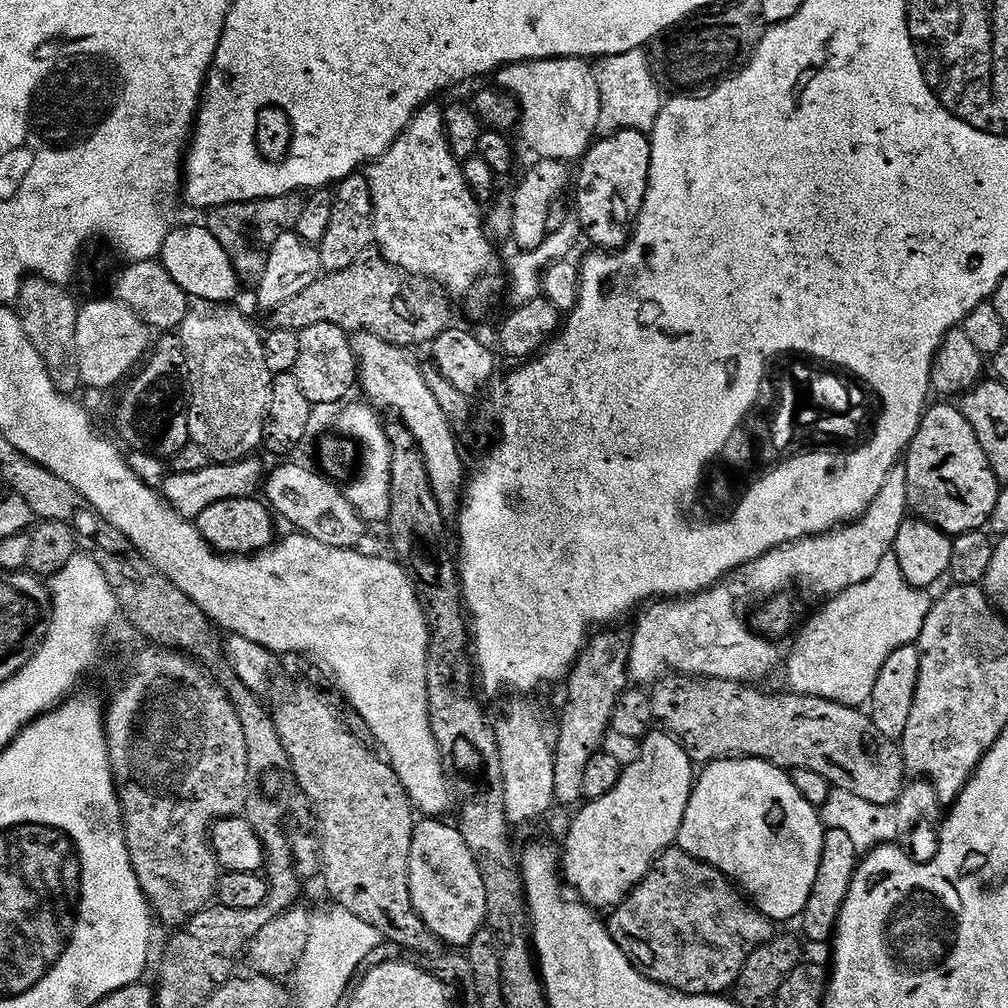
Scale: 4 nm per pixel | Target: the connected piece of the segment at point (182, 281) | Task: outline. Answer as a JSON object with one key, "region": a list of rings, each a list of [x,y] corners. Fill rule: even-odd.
{"region":[[[173,227],[165,240],[162,263],[170,278],[174,278],[174,282],[178,282],[189,297],[212,300],[208,302],[228,302],[236,292],[238,277],[228,252],[222,250],[220,243],[208,233],[207,227]]]}

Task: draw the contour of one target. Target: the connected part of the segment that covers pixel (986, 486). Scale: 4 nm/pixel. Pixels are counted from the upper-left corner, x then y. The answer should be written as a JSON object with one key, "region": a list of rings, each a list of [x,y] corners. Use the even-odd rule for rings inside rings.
{"region":[[[940,402],[944,404],[933,403],[931,407],[925,411],[924,415],[920,417],[920,429],[914,434],[911,444],[906,449],[906,459],[903,461],[902,467],[906,474],[906,486],[908,487],[908,507],[919,519],[926,521],[928,524],[934,524],[941,528],[942,531],[948,535],[949,538],[955,538],[966,534],[967,532],[979,532],[989,523],[994,514],[994,506],[998,502],[1000,490],[1002,487],[1001,481],[997,480],[994,470],[990,466],[990,462],[986,458],[986,454],[982,450],[982,446],[978,442],[978,438],[974,434],[974,430],[970,426],[970,422],[966,422],[964,413],[960,411],[959,407],[950,405],[948,402]]]}

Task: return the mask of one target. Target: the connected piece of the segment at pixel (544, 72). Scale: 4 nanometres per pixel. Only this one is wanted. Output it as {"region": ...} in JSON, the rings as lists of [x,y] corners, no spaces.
{"region":[[[561,56],[550,60],[510,64],[499,69],[494,79],[495,87],[507,92],[516,101],[520,110],[518,132],[524,135],[525,142],[537,152],[535,155],[539,159],[576,162],[591,147],[597,135],[600,98],[596,74],[593,65],[587,59]]]}

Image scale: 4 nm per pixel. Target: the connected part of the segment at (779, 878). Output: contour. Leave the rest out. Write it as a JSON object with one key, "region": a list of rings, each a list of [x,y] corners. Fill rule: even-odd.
{"region":[[[723,758],[713,760],[695,777],[676,844],[695,860],[714,866],[728,877],[763,916],[773,922],[794,921],[803,913],[818,876],[826,831],[818,808],[795,788],[783,767],[763,758]]]}

